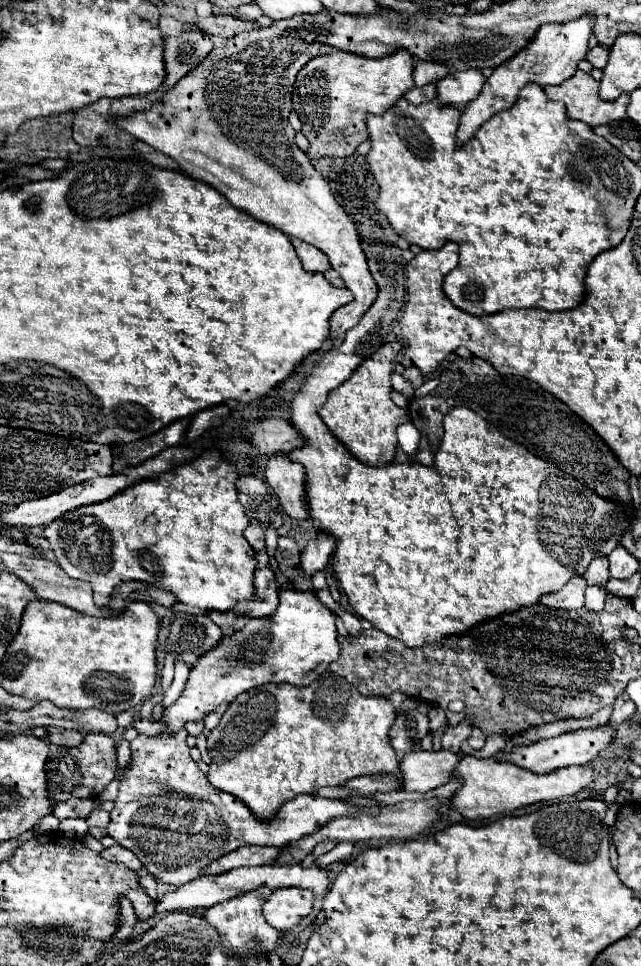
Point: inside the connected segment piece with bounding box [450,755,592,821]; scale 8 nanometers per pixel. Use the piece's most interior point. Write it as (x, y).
(488, 788)

